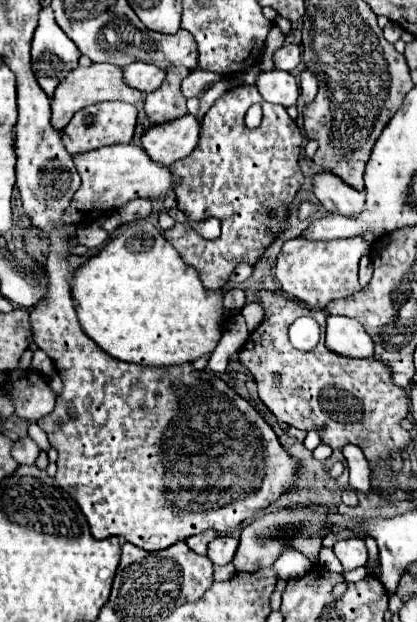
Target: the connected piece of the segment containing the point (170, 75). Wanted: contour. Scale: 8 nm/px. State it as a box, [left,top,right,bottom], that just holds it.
[144,68,188,124]

